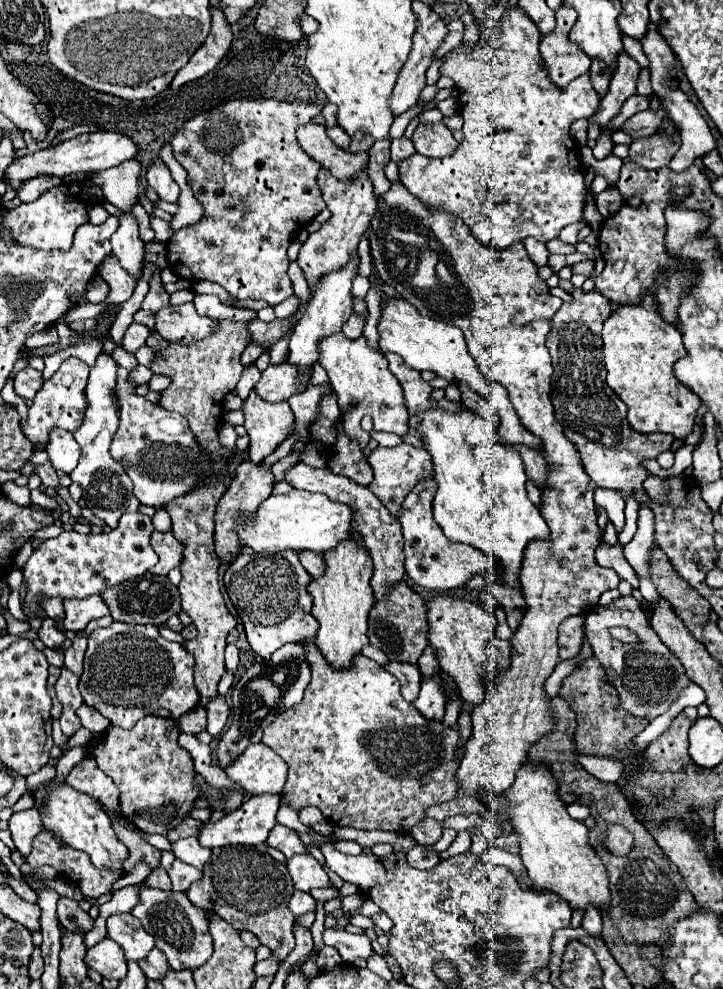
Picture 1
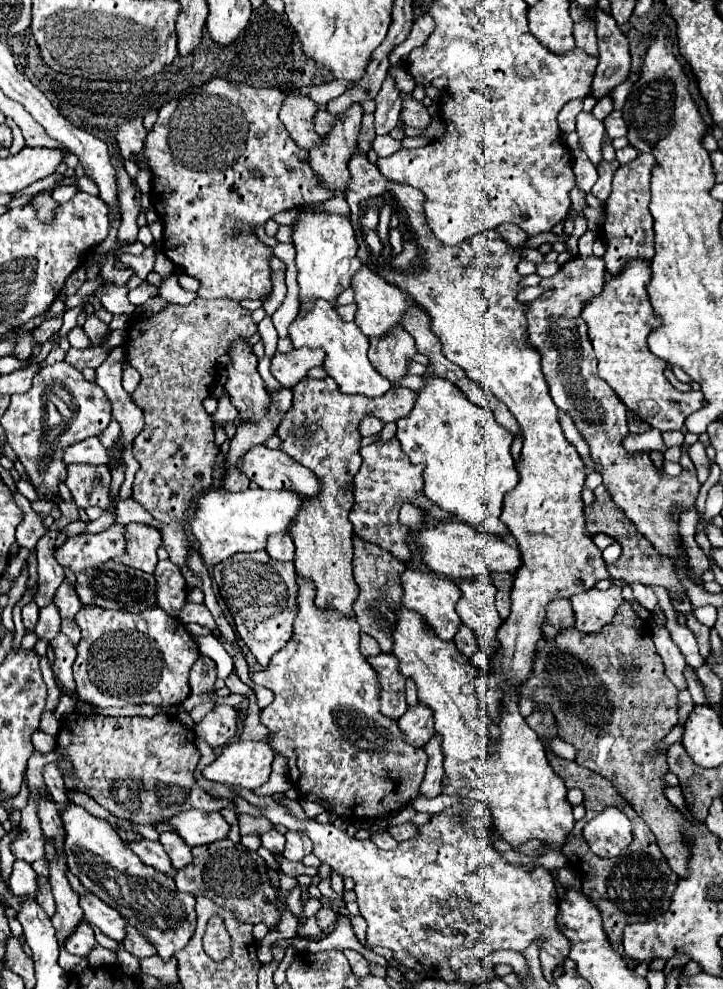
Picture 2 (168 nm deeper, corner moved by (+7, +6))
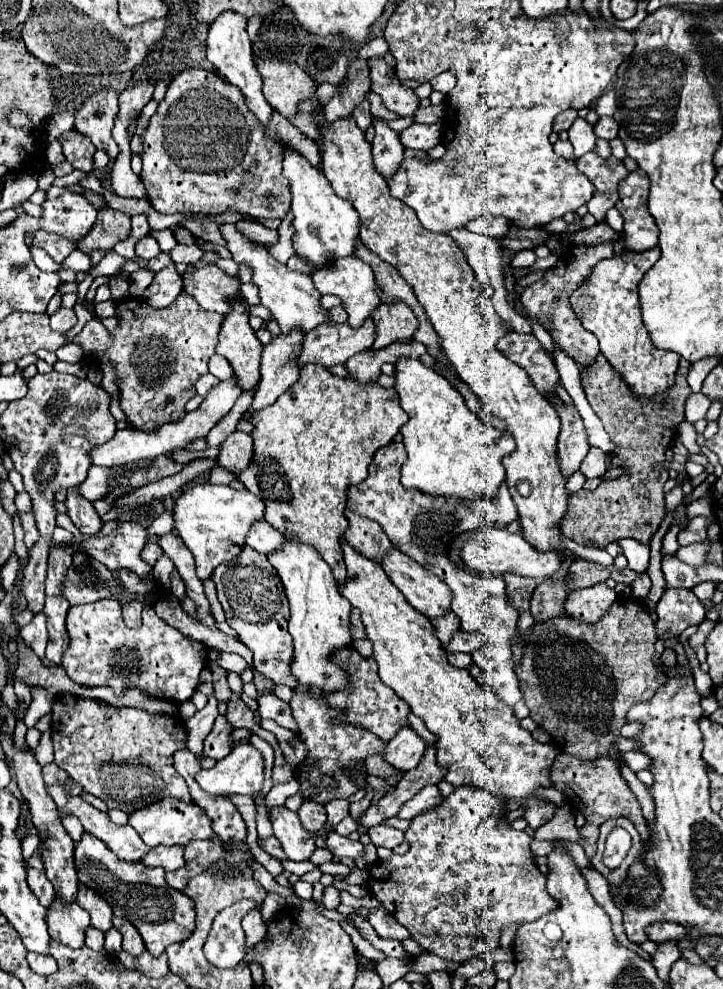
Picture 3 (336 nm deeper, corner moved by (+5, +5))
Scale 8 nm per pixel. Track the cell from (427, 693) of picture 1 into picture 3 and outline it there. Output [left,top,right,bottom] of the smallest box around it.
[385,725,427,771]

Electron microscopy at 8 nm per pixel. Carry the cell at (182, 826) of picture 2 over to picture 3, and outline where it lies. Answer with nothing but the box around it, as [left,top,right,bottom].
[129,799,213,847]

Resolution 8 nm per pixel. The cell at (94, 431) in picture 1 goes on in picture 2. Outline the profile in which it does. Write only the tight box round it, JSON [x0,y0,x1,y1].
[67,464,111,508]

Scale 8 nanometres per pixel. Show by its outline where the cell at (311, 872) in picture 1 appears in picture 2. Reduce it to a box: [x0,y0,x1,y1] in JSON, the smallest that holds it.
[283,830,313,862]

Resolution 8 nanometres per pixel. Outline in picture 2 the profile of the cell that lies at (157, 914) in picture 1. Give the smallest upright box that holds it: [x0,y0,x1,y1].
[61,804,195,960]

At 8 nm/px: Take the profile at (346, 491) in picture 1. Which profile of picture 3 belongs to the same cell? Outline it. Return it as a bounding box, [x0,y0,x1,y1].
[217,431,253,475]

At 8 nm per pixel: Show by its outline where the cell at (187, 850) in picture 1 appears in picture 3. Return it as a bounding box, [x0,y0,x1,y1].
[141,845,185,871]

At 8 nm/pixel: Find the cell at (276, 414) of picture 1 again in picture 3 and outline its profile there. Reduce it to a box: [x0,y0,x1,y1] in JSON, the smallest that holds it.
[217,303,263,393]

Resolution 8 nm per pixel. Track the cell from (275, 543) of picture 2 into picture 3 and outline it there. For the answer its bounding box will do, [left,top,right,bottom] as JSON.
[247,521,285,555]

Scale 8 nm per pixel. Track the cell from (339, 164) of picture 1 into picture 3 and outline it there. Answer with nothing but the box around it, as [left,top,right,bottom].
[257,59,317,119]

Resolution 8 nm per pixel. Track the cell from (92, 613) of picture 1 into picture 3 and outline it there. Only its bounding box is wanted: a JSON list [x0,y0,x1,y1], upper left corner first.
[21,611,47,657]

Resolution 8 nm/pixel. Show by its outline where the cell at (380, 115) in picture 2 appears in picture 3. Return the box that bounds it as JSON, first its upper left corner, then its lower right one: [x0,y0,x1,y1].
[371,121,405,177]

